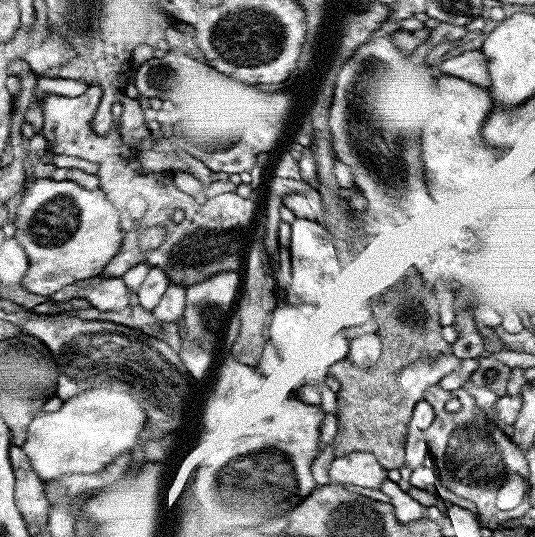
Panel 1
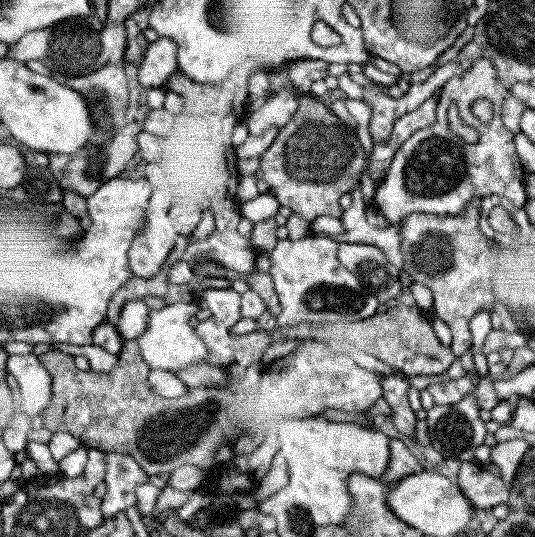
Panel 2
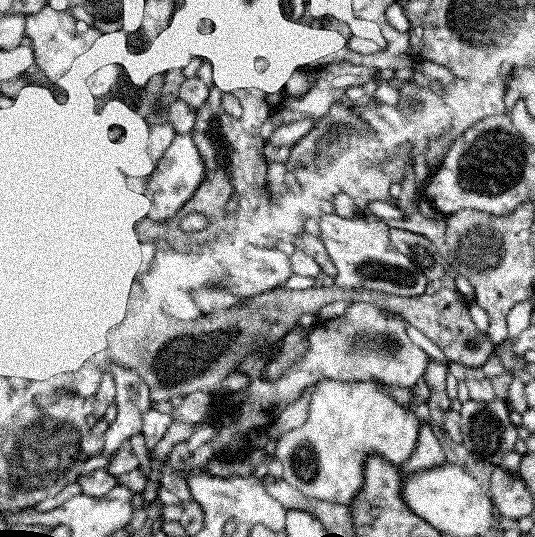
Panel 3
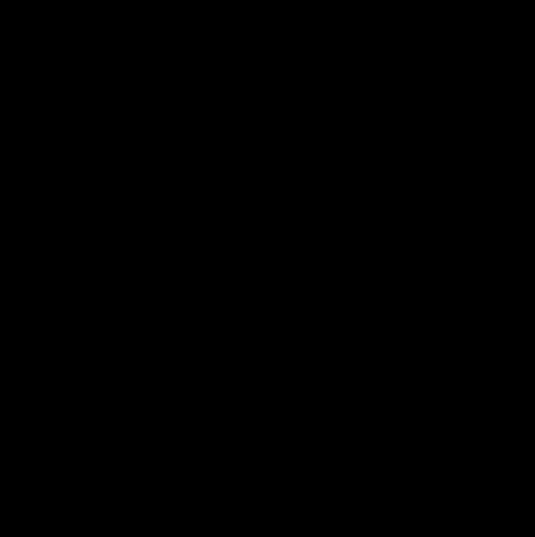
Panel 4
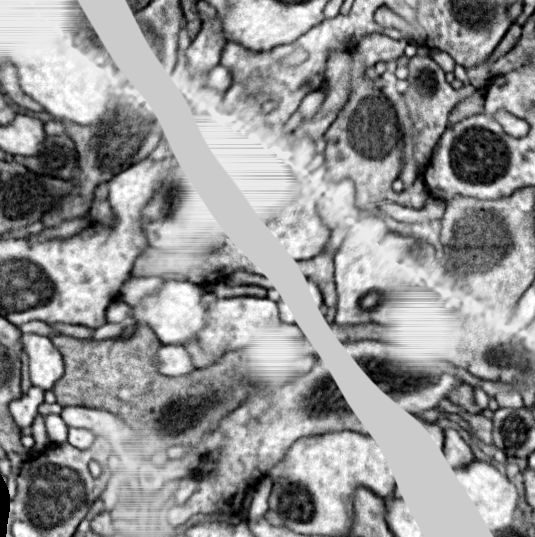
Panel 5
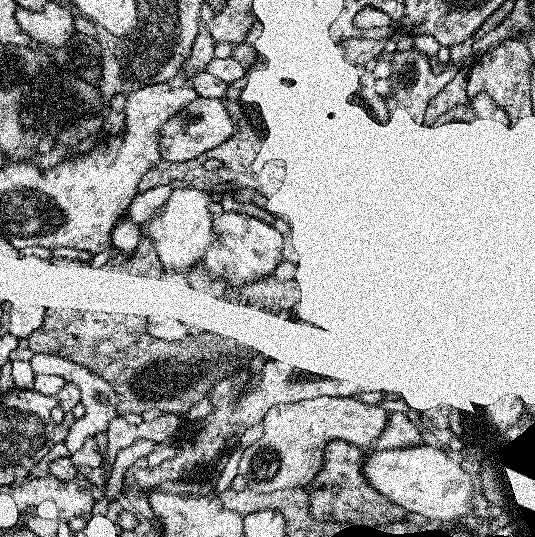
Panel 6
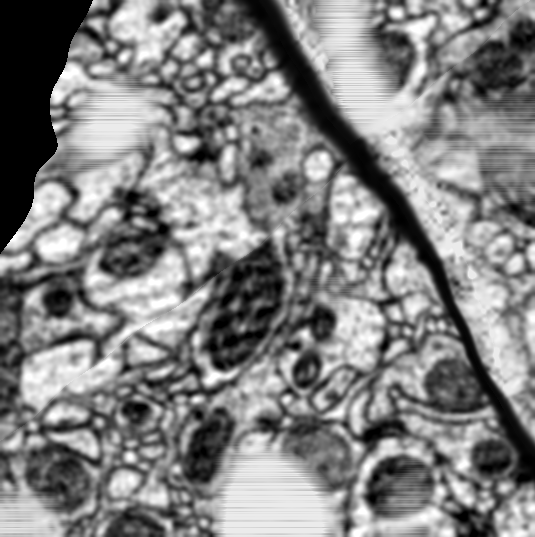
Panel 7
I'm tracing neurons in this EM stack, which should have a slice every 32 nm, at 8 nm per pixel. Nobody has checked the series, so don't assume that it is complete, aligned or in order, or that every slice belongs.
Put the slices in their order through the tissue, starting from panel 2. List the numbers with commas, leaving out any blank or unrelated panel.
2, 3, 6, 5, 1, 7

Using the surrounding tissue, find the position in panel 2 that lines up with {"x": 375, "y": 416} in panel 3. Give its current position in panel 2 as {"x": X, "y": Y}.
{"x": 341, "y": 442}

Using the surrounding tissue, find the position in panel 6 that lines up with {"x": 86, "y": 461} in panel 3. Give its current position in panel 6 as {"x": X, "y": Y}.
{"x": 54, "y": 448}

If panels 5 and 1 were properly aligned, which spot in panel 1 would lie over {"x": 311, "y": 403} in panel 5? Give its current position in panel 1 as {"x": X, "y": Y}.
{"x": 389, "y": 174}

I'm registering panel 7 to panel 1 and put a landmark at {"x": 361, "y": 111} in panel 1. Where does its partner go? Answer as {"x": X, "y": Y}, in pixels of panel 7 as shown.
{"x": 256, "y": 319}

